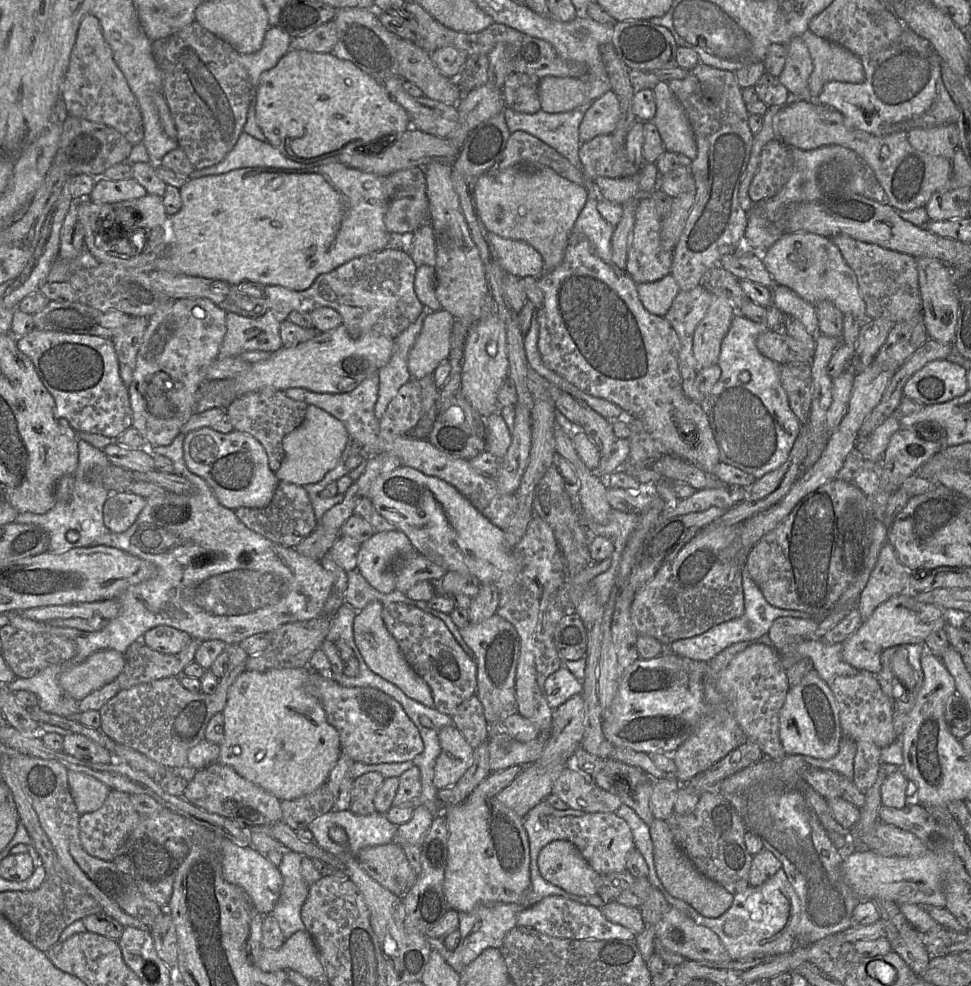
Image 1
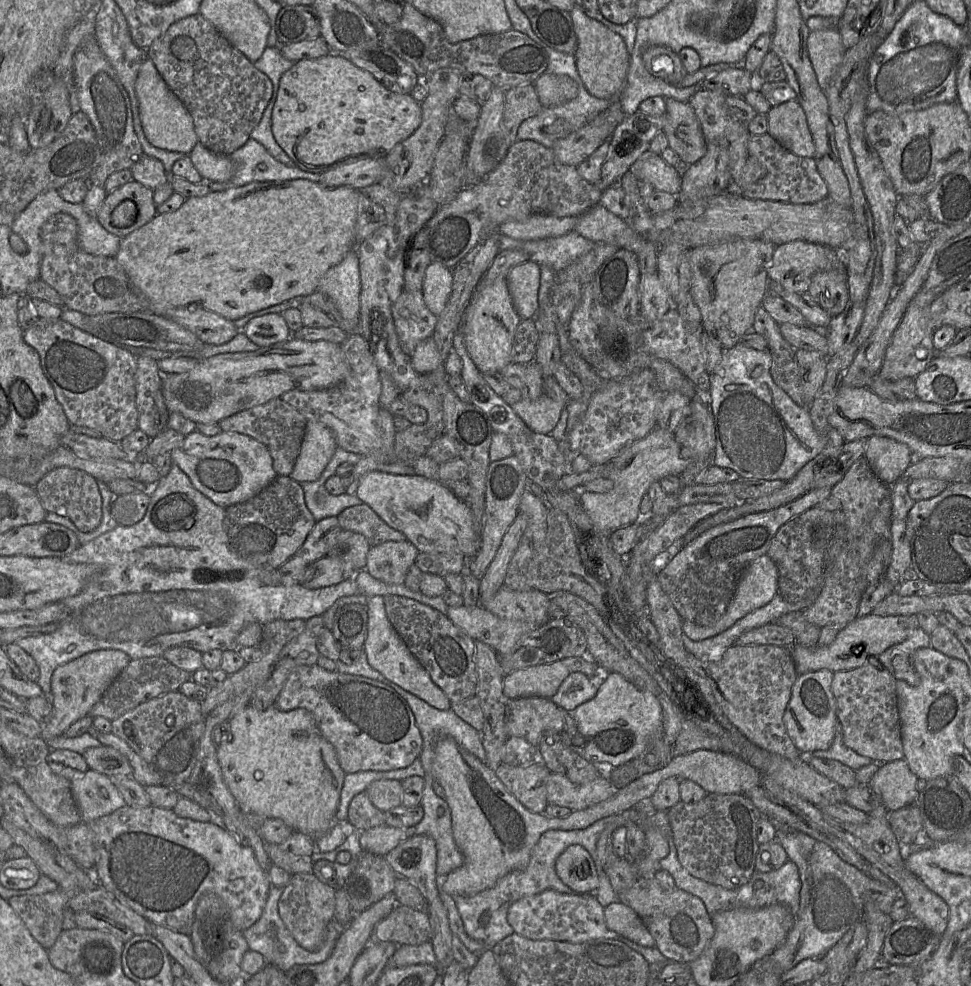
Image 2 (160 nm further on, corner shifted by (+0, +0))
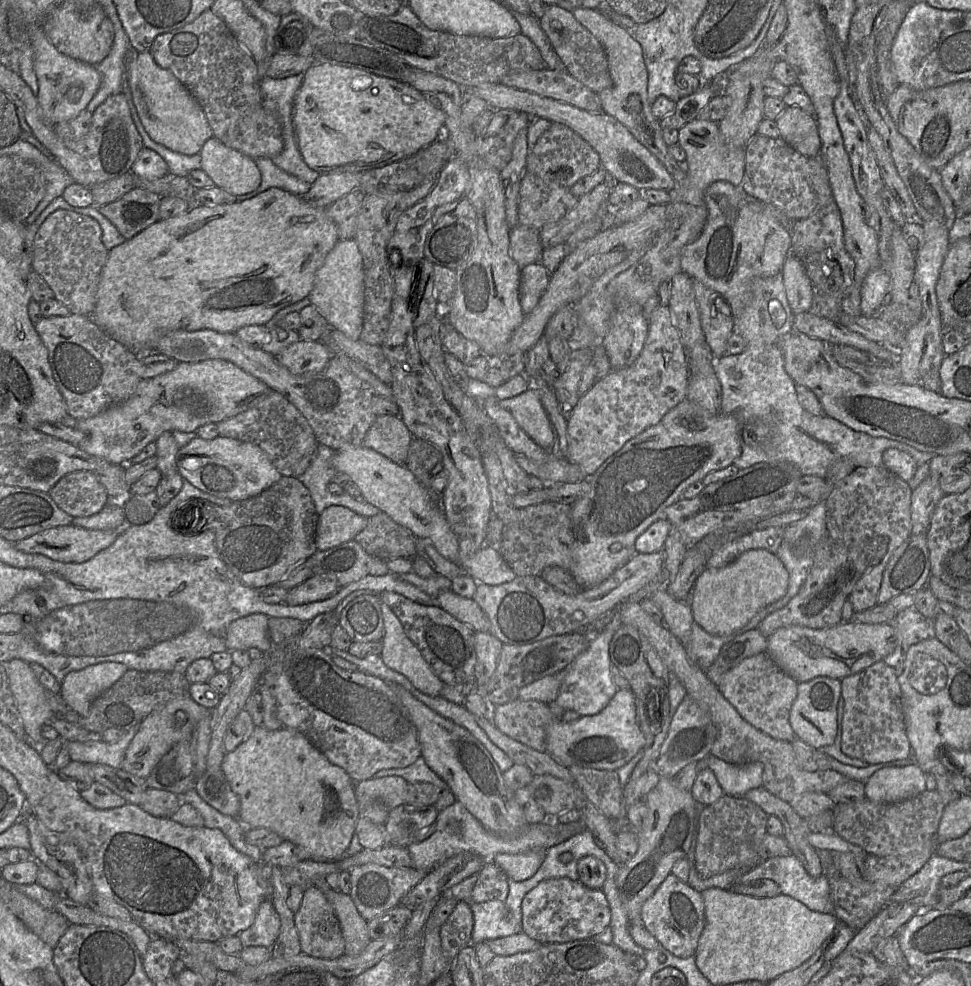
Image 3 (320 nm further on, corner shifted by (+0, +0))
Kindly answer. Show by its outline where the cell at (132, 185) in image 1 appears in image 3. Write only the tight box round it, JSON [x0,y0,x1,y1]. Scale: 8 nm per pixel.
[98,187,160,239]

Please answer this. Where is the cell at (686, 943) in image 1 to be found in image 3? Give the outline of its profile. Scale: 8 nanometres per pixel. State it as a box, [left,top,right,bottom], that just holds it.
[641,874,705,958]

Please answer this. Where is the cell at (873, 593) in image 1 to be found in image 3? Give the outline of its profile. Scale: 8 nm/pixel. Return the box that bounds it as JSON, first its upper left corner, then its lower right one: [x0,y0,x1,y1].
[911,475,945,535]

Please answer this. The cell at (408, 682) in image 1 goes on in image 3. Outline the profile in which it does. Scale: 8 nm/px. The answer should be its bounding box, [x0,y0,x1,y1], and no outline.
[381,602,444,696]

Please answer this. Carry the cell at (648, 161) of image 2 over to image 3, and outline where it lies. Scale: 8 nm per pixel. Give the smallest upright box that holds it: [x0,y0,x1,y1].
[468,83,676,191]

